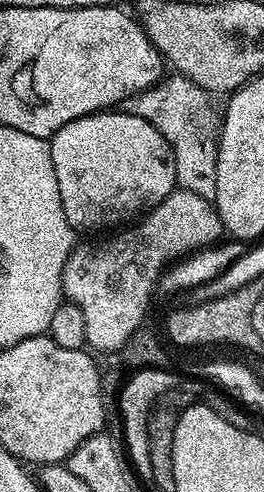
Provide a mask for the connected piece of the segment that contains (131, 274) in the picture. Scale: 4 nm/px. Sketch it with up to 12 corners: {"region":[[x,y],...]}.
{"region":[[175,188],[139,229],[75,244],[62,292],[91,350],[143,328],[167,266],[221,242]]}

